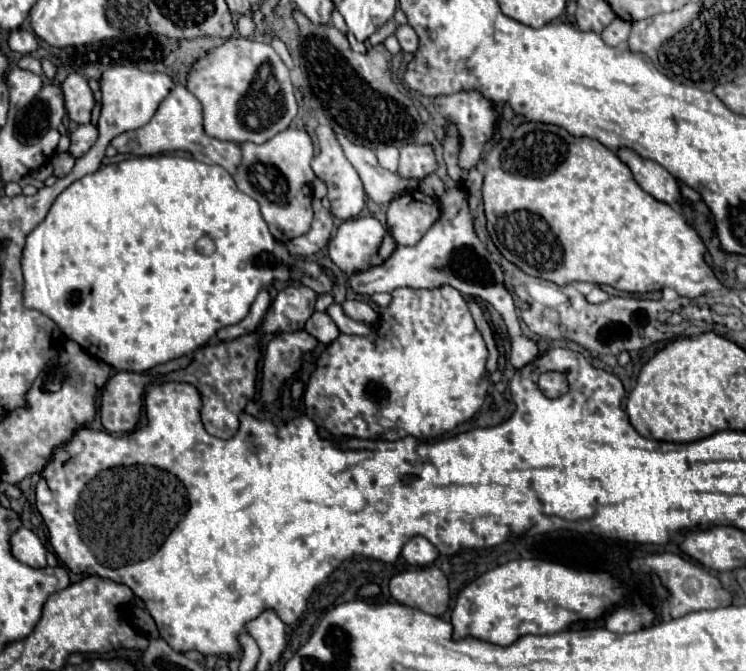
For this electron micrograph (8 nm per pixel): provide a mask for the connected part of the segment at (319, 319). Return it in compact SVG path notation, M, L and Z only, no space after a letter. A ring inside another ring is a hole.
M313 312L311 318L305 324L305 330L315 336L319 342L329 344L339 336L339 330L335 326L335 322L327 316L327 312Z

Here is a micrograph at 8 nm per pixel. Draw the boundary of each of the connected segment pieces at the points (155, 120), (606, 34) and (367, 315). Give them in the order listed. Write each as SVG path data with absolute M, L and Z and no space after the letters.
M175 84L169 90L165 100L159 104L155 116L145 126L127 130L127 132L115 136L111 140L111 146L115 146L117 152L135 154L135 156L185 150L185 152L191 152L193 158L203 160L205 164L219 164L219 166L227 168L227 172L231 172L231 174L235 174L241 164L241 148L237 144L211 138L203 132L203 108L201 108L199 100L183 84Z
M615 18L603 32L603 40L609 44L609 46L621 46L623 42L629 40L629 34L631 34L631 24L625 22L625 20L619 20Z
M345 300L341 304L341 308L349 318L353 318L361 324L367 324L367 326L371 326L379 318L379 314L365 300Z

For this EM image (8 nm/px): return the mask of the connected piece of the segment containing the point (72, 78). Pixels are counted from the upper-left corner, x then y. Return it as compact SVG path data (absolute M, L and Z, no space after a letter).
M73 72L63 80L61 92L63 92L67 116L77 124L89 124L95 100L87 80L81 74Z

